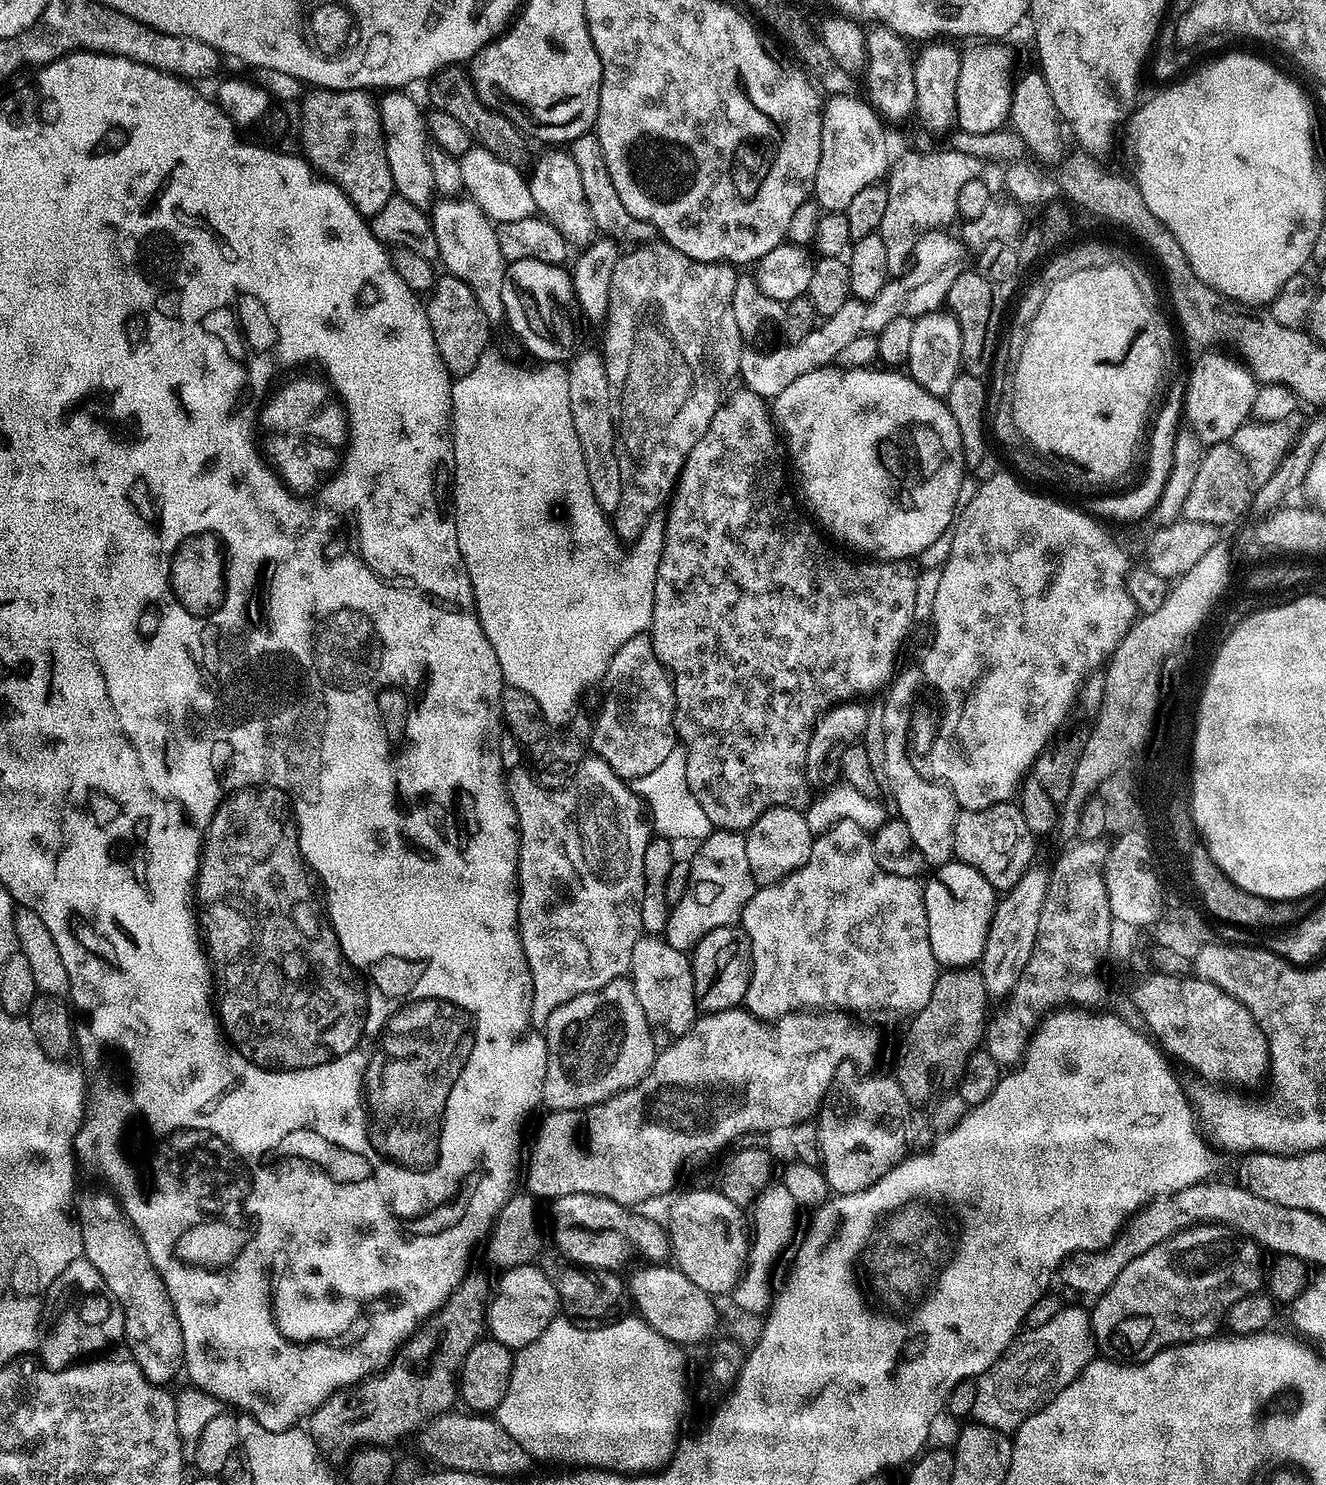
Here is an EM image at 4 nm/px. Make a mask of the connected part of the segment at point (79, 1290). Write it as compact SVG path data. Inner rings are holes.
M86 1258L72 1262L48 1290L38 1341L38 1356L43 1367L55 1372L71 1368L85 1358L103 1353L100 1352L103 1348L119 1340L121 1343L125 1336L124 1308L114 1298L110 1286L106 1286L106 1278Z

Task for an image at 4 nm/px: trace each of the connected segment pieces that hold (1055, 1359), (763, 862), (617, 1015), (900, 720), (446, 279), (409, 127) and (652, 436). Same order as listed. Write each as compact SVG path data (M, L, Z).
M1061 1307L1055 1318L1046 1322L1046 1326L1025 1331L1008 1345L1007 1352L992 1365L989 1371L975 1377L977 1398L974 1400L973 1415L979 1423L991 1424L993 1428L999 1428L1001 1432L1015 1433L1016 1429L1022 1426L1022 1422L1026 1422L1026 1418L1039 1412L1051 1397L1079 1378L1093 1359L1091 1315L1085 1309L1083 1312L1080 1308Z
M771 808L763 812L743 833L746 842L746 859L750 862L750 874L757 886L765 888L784 880L792 872L797 872L810 858L814 839L813 825L808 823L807 815L799 808Z
M631 979L612 980L593 992L583 992L578 998L570 998L554 1014L550 1014L548 1025L543 1028L544 1041L548 1044L546 1062L546 1082L544 1083L545 1105L552 1110L585 1109L591 1104L601 1104L619 1092L633 1088L652 1069L658 1051L657 1037L648 1023L642 1006L638 1003L638 994L634 994Z
M919 667L903 668L893 675L887 685L883 693L884 705L880 708L880 728L884 731L882 780L886 788L892 791L892 800L896 803L895 815L902 822L906 822L906 830L912 839L913 848L920 851L925 865L939 866L953 859L954 822L958 805L947 786L927 775L924 777L908 757L908 727L912 724L912 711L916 708L916 695L924 684L924 674Z
M441 275L436 281L436 287L430 293L427 301L428 321L430 330L434 330L434 342L438 346L438 354L442 354L442 362L446 370L454 378L470 374L474 366L478 366L478 358L482 358L484 352L489 351L488 328L490 321L482 312L482 306L478 304L478 298L457 276Z
M388 90L379 97L378 107L380 110L380 125L384 131L384 145L386 146L386 162L390 162L390 178L394 178L396 187L395 195L406 198L406 202L414 202L414 206L427 209L433 203L437 195L434 186L434 174L430 170L430 158L428 157L428 146L430 135L428 132L428 121L425 109L420 109L420 104L408 92L392 92Z
M663 242L636 246L629 252L632 252L629 256L628 253L621 255L610 278L610 302L603 325L602 347L612 391L622 482L622 498L616 512L610 516L610 523L624 542L636 541L646 530L650 518L669 503L684 468L684 459L694 450L702 434L706 434L714 414L720 409L724 387L737 379L740 356L746 350L746 341L741 338L738 321L734 318L734 286L738 272L733 265L698 262Z

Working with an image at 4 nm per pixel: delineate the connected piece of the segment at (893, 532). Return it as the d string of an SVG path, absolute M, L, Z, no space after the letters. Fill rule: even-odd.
M839 366L816 368L810 374L802 374L802 378L794 378L794 382L790 382L790 386L786 386L786 390L782 390L782 394L778 394L771 401L770 411L777 429L782 433L783 443L784 440L788 443L792 464L796 467L797 474L801 476L800 492L804 495L805 502L808 503L807 511L815 517L819 527L829 537L837 536L842 543L849 544L854 551L865 552L868 555L865 557L871 558L873 561L904 562L909 558L919 557L920 552L926 550L926 546L932 545L944 532L953 527L958 515L956 506L958 486L962 486L966 475L962 434L959 433L958 423L941 397L922 390L922 386L918 386L918 382L914 382L911 376L903 371L880 370L884 372L875 372L876 370L872 366L866 368L841 368Z

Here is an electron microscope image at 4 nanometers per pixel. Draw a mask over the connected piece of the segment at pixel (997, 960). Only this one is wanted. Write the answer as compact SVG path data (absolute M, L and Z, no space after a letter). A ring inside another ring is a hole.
M1034 864L1028 868L1010 891L996 903L991 924L987 930L986 945L978 961L980 973L991 999L1003 999L1011 995L1022 970L1030 960L1030 954L1037 942L1038 922L1045 915L1046 890L1049 886L1049 869Z

